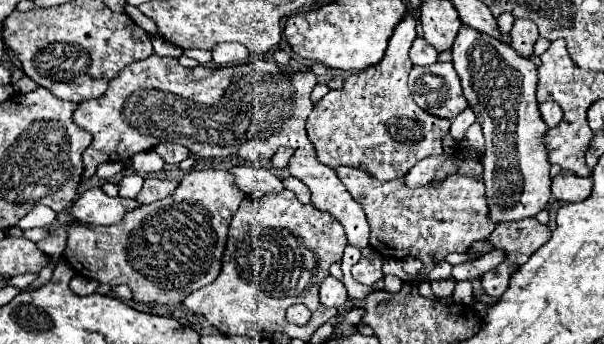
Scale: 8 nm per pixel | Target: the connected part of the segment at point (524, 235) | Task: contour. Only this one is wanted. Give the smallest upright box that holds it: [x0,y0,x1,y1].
[487,219,551,265]

